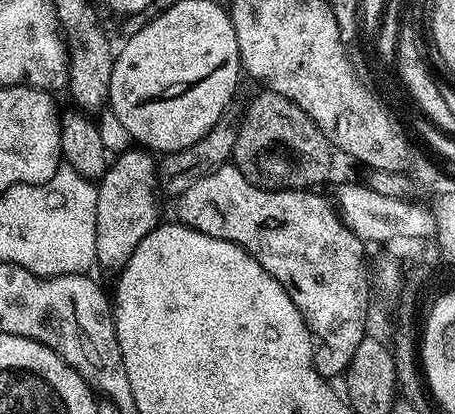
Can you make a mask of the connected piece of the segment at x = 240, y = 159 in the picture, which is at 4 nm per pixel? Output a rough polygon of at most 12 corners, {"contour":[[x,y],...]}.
{"contour":[[262,93],[245,107],[232,157],[285,140],[304,157],[303,181],[324,184],[335,153],[296,102]]}

